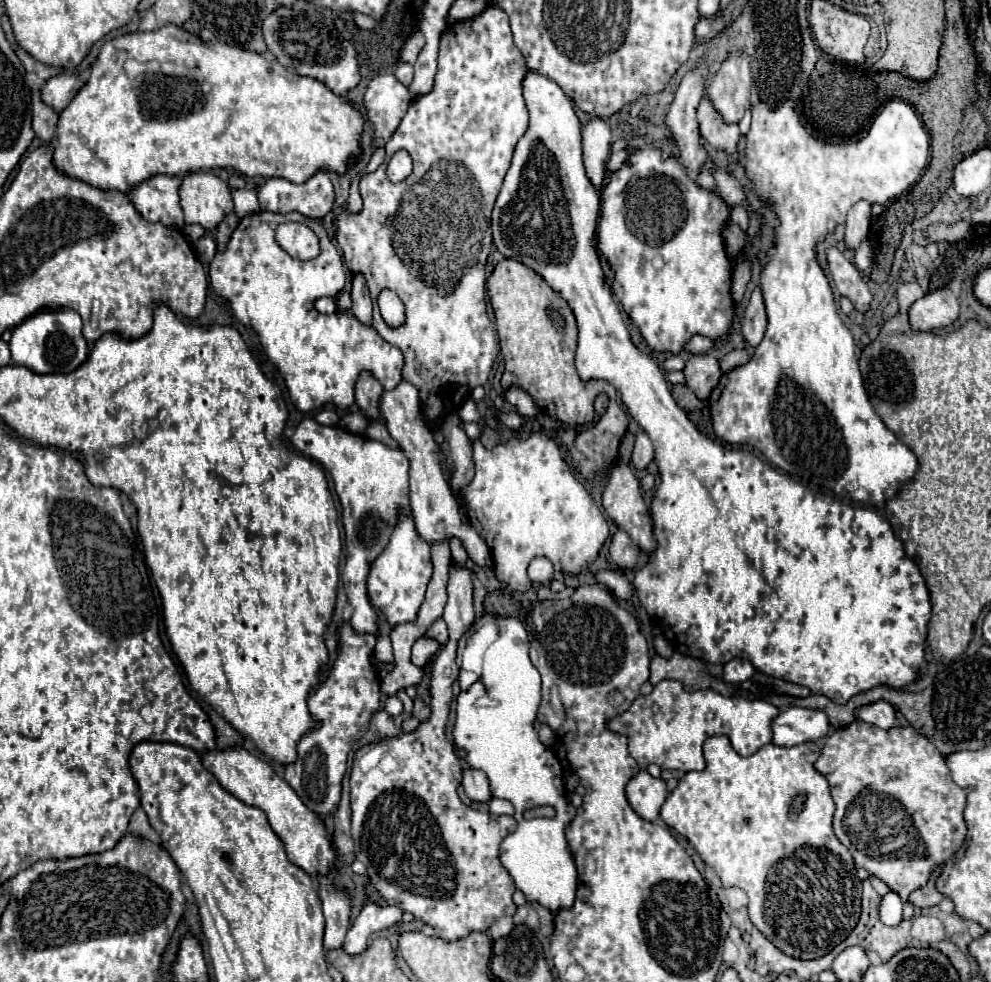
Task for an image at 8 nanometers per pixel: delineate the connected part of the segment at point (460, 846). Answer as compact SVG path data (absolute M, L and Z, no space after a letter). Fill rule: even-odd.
M450 560L448 572L448 602L442 616L448 624L450 640L438 652L430 678L430 718L422 722L414 732L404 732L380 742L362 746L354 754L350 772L352 790L352 840L354 854L368 868L368 878L374 888L392 906L414 914L422 922L430 924L438 938L460 940L470 932L486 932L496 920L514 916L516 904L512 902L514 880L500 862L500 842L516 830L512 816L498 816L490 812L472 810L462 804L456 788L462 784L462 766L454 752L454 744L446 738L446 720L452 702L452 682L458 678L456 644L458 638L474 622L472 610L472 572L466 566L458 566Z

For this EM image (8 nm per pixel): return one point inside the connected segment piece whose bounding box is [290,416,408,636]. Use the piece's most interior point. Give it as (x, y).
(371, 480)

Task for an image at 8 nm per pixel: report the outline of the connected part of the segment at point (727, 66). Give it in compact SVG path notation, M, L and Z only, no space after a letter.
M732 54L722 62L708 88L708 100L726 124L738 124L750 108L752 84L748 54Z

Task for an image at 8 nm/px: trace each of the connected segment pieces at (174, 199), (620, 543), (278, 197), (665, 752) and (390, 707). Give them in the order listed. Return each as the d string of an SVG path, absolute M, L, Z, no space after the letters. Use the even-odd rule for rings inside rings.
M158 174L138 184L128 196L134 202L136 210L146 220L160 222L172 228L182 228L184 214L178 196L180 186L182 186L182 176Z
M618 530L612 536L610 558L612 558L614 566L618 566L620 570L632 570L632 568L636 568L638 554L640 554L640 550L636 550L636 546L632 544L630 536L624 530Z
M316 172L308 182L294 184L286 178L270 178L258 192L260 208L266 212L300 212L308 218L322 218L332 210L334 188L328 172Z
M664 680L654 686L652 694L638 696L628 712L610 722L614 732L628 736L628 748L640 768L658 764L666 770L702 770L702 744L706 738L726 734L740 756L752 756L764 744L772 742L772 720L780 710L764 700L746 700L740 696L722 696L714 690L686 692L680 682Z
M386 696L386 698L382 700L382 708L384 708L388 714L398 716L398 714L402 712L402 702L400 702L396 696Z

